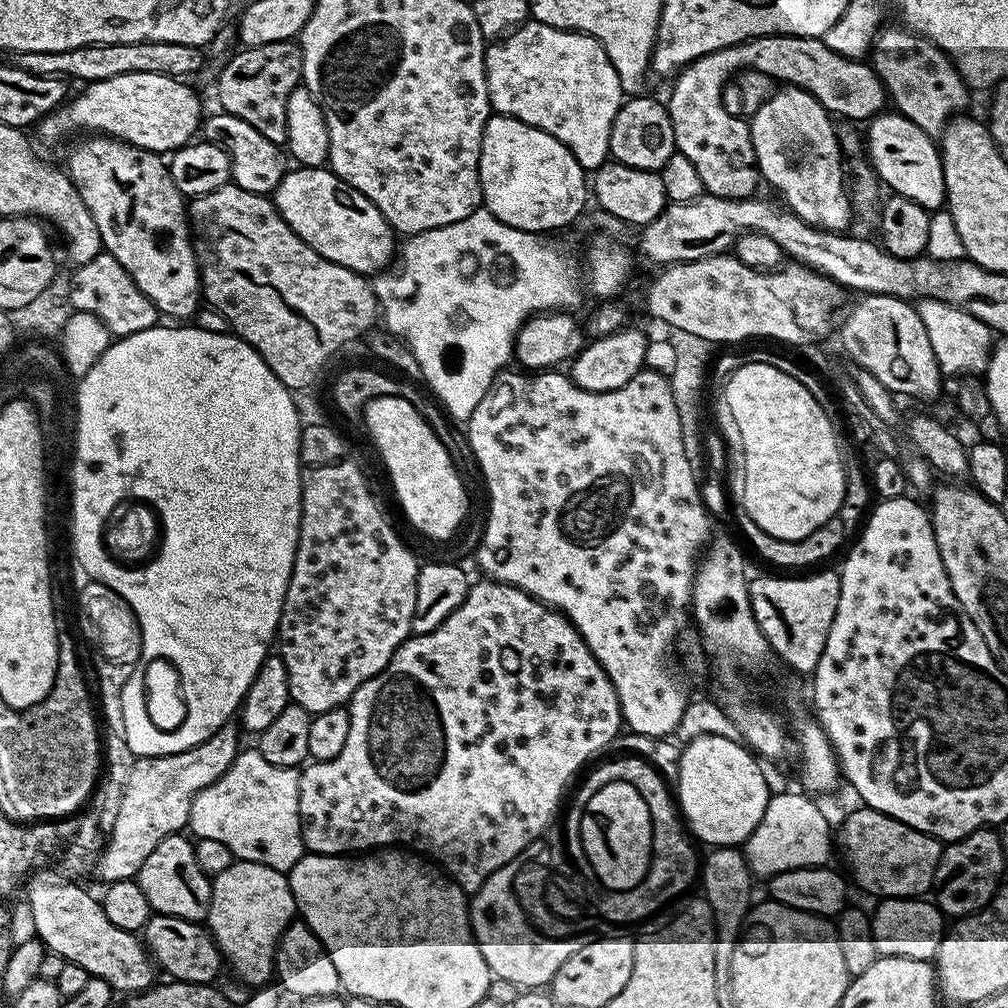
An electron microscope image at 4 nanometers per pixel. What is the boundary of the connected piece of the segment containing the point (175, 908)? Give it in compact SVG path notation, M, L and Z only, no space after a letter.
M187 835L162 838L162 842L154 846L150 858L142 862L140 872L134 879L142 894L146 894L146 902L150 902L153 913L183 920L207 921L212 901L212 881L198 866L193 841Z

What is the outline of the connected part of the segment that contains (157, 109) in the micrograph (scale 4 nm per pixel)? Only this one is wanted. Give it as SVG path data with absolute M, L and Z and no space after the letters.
M118 74L114 78L91 81L85 88L88 88L85 92L78 93L76 97L73 95L56 111L39 121L40 136L46 143L52 144L55 140L72 136L76 128L89 128L89 133L99 134L101 137L125 140L136 148L145 148L157 154L171 154L189 143L195 137L192 136L195 132L197 135L201 131L200 96L183 79L162 74Z

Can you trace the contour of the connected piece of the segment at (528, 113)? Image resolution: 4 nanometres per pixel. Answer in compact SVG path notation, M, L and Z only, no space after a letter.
M529 19L528 23L487 45L484 73L488 75L488 102L493 113L513 116L538 130L546 130L546 134L567 146L585 170L600 168L609 159L610 130L626 93L606 50L593 36L584 32L565 32L563 28Z

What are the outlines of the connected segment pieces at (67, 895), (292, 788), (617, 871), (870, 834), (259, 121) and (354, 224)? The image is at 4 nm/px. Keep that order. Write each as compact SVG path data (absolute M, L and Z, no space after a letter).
M33 871L26 880L26 901L34 912L36 935L45 949L58 954L67 963L82 966L89 977L108 983L113 993L139 994L153 987L158 972L141 937L135 932L114 926L114 922L106 918L103 903L97 897L95 900L86 889L80 888L84 886L76 882L65 882L50 871Z
M245 747L237 754L230 770L226 770L226 774L218 778L218 782L203 788L194 798L188 819L191 835L196 840L214 838L214 842L222 842L222 846L230 846L236 860L258 862L279 872L291 873L293 866L306 854L304 839L300 833L298 810L300 774L300 768L273 766L271 762L266 762L266 758L262 758L262 754L255 747Z
M610 782L595 789L580 812L584 824L584 844L588 844L588 856L596 864L596 872L616 884L616 888L628 888L632 880L639 880L644 872L644 856L652 856L652 827L650 810L642 802L642 794L630 786L630 782Z
M856 806L856 809L845 818L838 828L838 848L844 851L844 860L856 879L856 884L864 892L875 898L885 897L923 897L932 886L936 877L936 867L942 851L941 841L927 836L922 830L914 830L914 826L906 826L906 822L898 822L898 818L890 818L890 814L882 814L873 808Z
M295 39L244 48L237 56L229 58L228 65L216 80L219 107L234 118L242 118L242 122L250 122L262 138L270 138L270 142L281 146L287 145L286 102L292 91L301 87L303 74L300 45Z
M296 166L285 172L274 193L274 203L290 230L294 230L306 246L322 254L322 258L346 266L365 278L385 271L397 255L398 236L382 210L378 210L366 194L354 190L354 186L336 175L331 167Z

